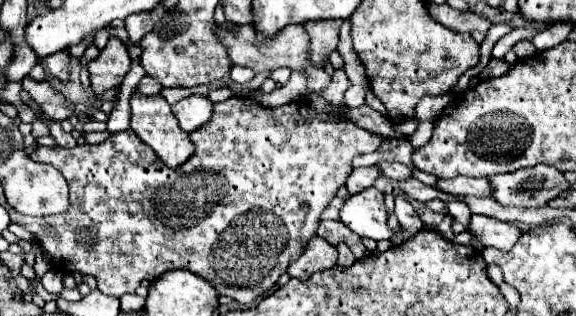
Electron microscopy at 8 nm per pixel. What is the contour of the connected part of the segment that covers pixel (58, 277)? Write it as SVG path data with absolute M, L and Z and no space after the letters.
M55 269L48 270L44 276L42 276L42 284L44 288L51 294L59 295L64 289L63 287L63 272Z

